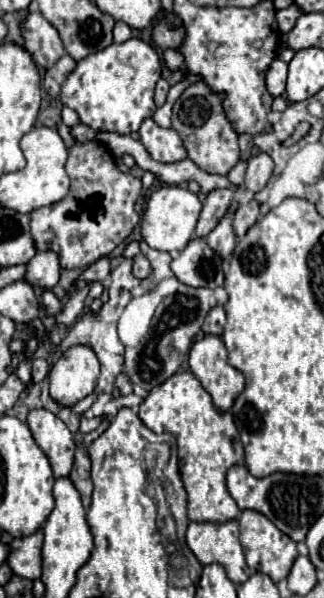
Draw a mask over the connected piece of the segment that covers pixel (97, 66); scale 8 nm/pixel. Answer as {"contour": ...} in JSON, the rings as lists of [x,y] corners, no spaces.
{"contour":[[[139,38],[123,44],[111,44],[105,50],[85,56],[77,62],[61,86],[59,100],[63,106],[79,112],[81,122],[95,132],[131,134],[153,114],[153,90],[161,78],[161,60],[155,48]]]}

